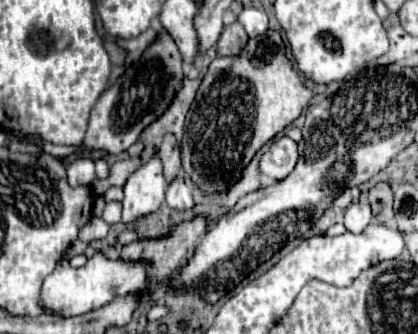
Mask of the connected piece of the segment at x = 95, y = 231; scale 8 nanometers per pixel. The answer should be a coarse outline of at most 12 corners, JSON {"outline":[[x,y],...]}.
{"outline":[[89,220],[81,230],[81,240],[89,244],[105,238],[109,224]]}

